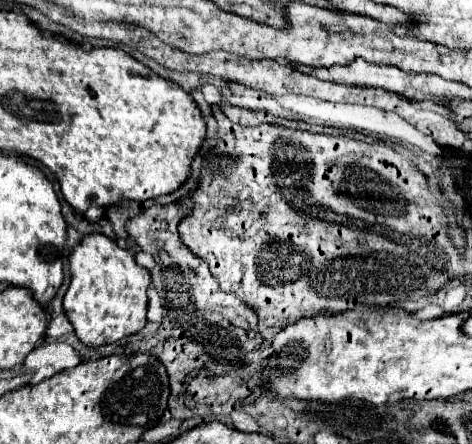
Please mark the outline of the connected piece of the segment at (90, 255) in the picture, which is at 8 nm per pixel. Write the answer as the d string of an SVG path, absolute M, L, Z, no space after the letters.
M90 233L70 251L68 265L70 265L72 281L64 295L64 311L66 311L68 321L72 323L78 339L84 345L100 347L106 343L114 343L114 341L120 341L122 337L138 333L146 325L146 307L148 307L146 289L150 285L150 273L136 263L136 259L130 251L120 249L116 245L116 241L108 239L106 235Z

